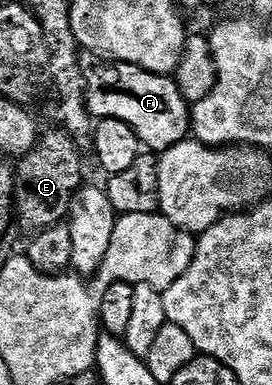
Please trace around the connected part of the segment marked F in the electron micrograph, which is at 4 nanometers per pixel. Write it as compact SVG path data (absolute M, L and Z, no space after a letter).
M104 61L101 64L101 67L89 66L84 77L84 96L97 120L126 121L126 125L138 133L141 144L152 153L166 152L189 138L192 129L190 104L175 78L152 75L129 63Z

